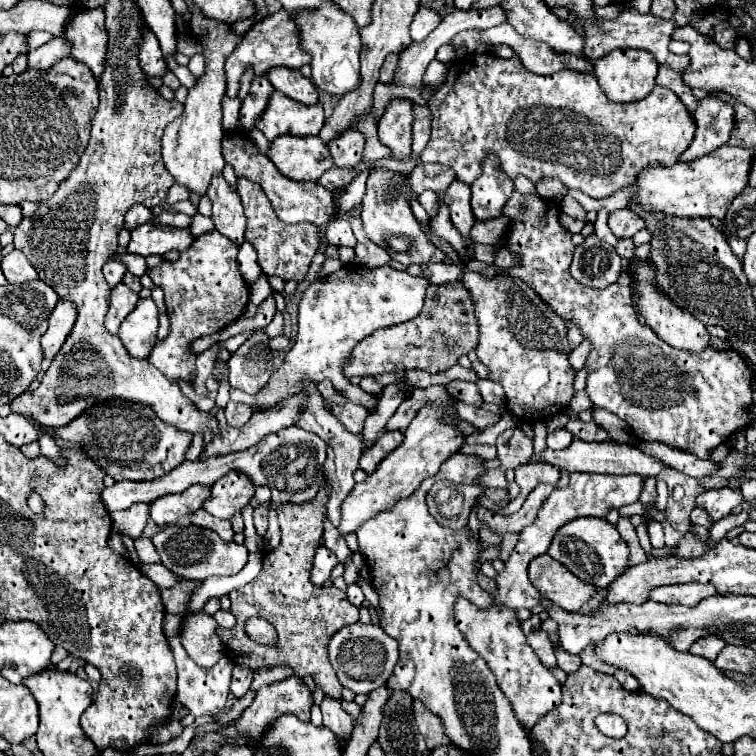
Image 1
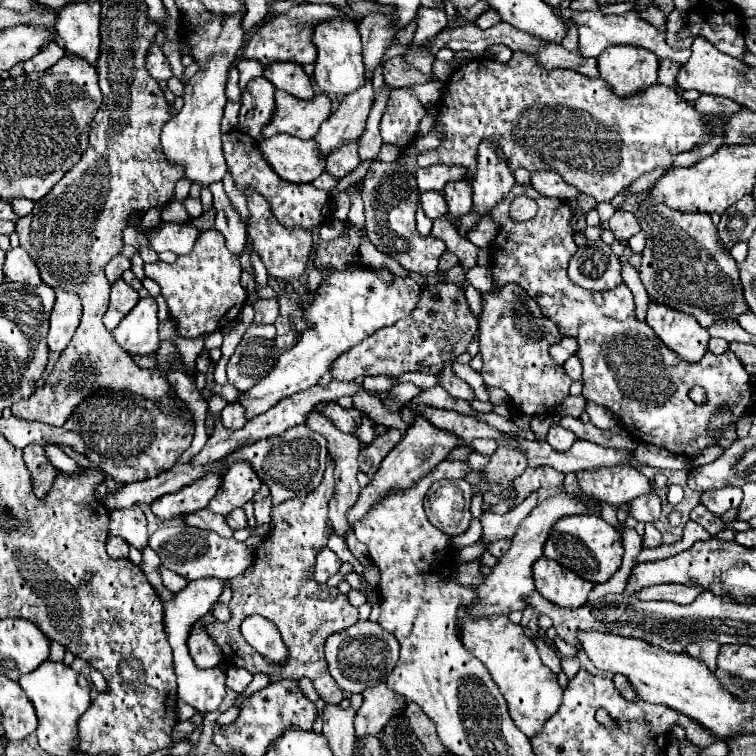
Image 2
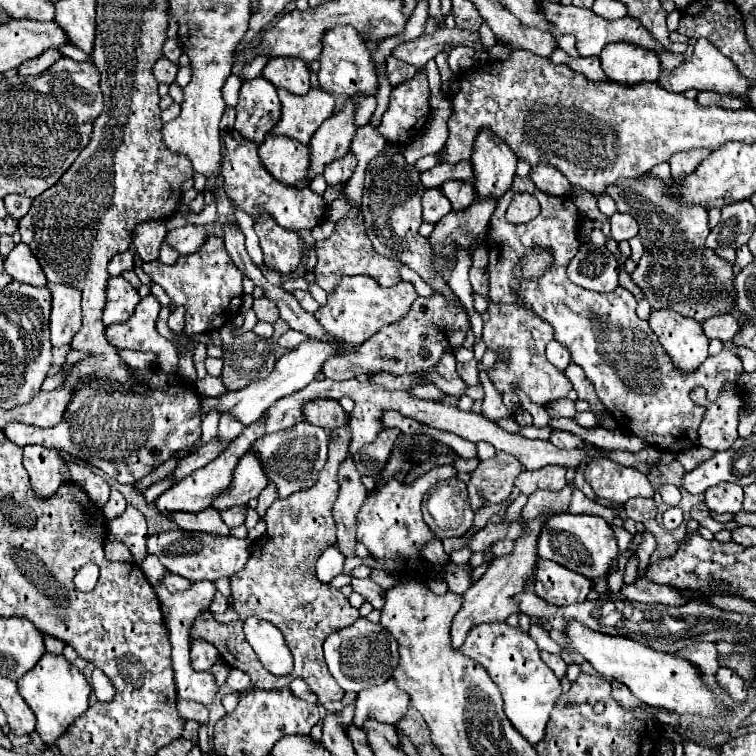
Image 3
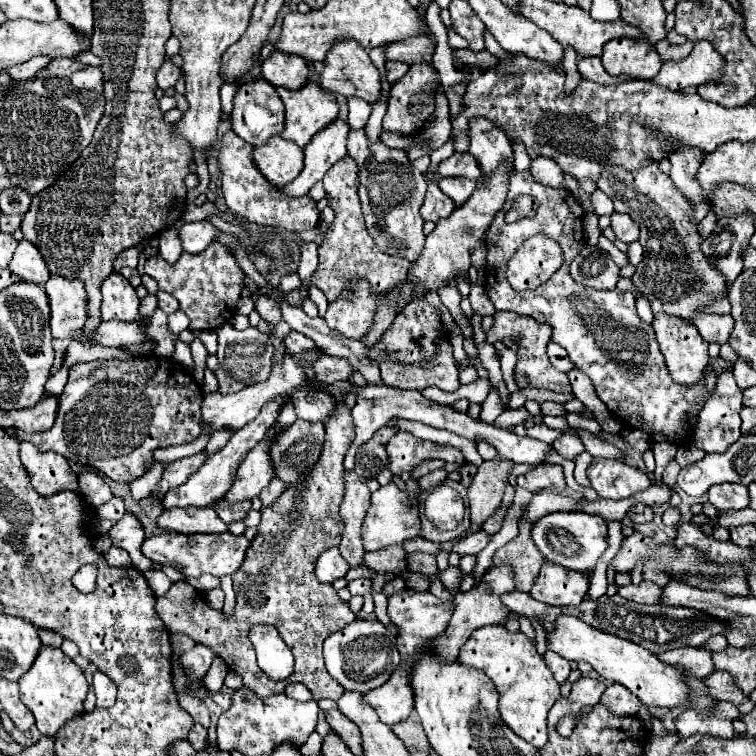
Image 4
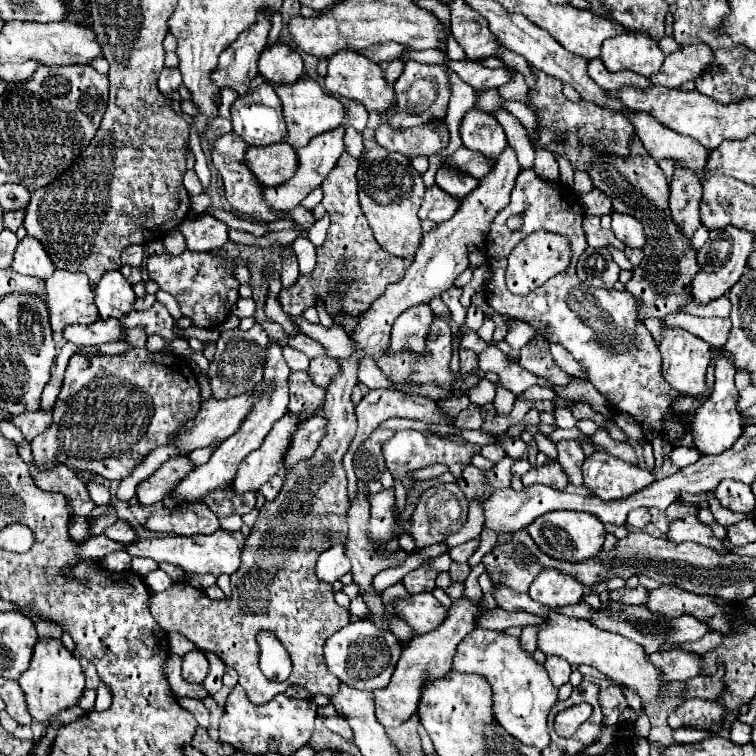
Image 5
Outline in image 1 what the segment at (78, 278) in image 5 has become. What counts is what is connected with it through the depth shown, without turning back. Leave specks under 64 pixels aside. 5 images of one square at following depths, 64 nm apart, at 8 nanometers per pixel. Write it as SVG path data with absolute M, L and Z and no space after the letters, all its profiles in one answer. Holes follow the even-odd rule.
M58 300L50 320L48 320L48 330L46 334L40 338L42 344L42 352L46 360L52 360L56 356L56 352L62 348L68 332L72 330L76 320L76 308L72 302L68 300Z

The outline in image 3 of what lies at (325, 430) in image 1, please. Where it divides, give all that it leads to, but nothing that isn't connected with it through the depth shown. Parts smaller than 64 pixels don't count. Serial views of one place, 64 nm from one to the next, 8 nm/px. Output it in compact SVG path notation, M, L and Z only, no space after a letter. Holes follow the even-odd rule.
M346 456L346 460L340 464L338 484L340 490L332 508L332 516L336 520L340 552L350 558L354 556L356 546L356 516L366 500L366 488L360 482L360 472L356 472L352 456Z

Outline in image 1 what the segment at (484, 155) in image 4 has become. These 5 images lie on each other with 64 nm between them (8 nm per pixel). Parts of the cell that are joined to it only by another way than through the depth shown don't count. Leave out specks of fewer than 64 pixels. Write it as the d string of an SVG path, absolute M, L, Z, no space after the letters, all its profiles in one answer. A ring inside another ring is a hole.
M488 156L484 174L472 186L472 212L478 222L502 218L502 210L514 192L512 180L498 170L498 160Z

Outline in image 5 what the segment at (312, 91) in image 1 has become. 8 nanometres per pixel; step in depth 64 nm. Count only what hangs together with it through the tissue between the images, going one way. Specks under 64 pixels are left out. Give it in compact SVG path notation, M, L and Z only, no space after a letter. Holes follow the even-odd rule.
M288 44L266 46L258 60L258 70L266 82L278 84L296 84L306 72L302 56Z

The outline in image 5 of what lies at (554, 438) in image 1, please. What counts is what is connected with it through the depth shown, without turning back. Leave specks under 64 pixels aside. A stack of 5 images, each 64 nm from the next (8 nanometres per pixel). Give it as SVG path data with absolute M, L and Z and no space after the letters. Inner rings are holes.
M560 440L558 444L558 462L562 464L562 470L566 472L568 480L574 486L582 486L582 460L584 460L584 450L578 440Z

